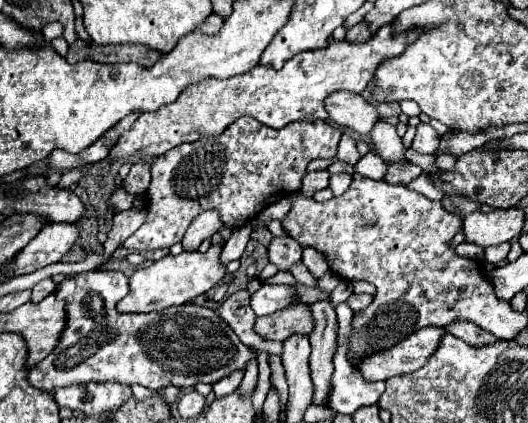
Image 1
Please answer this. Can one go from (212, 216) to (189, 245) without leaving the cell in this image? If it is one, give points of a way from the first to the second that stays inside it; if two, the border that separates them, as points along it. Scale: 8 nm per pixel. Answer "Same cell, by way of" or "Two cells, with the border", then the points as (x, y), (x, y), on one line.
Same cell, by way of (202, 231)

